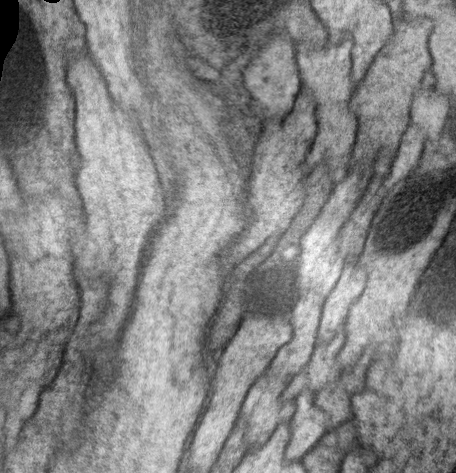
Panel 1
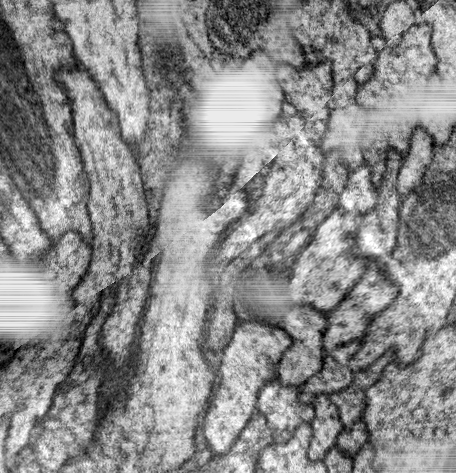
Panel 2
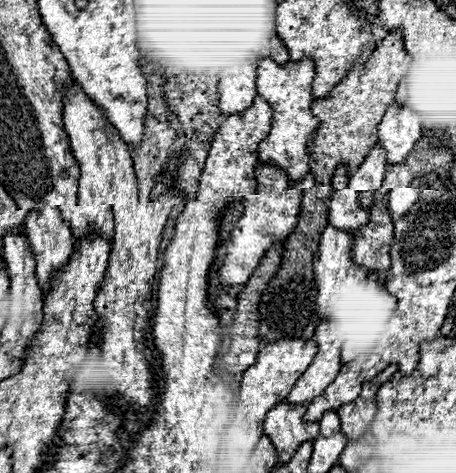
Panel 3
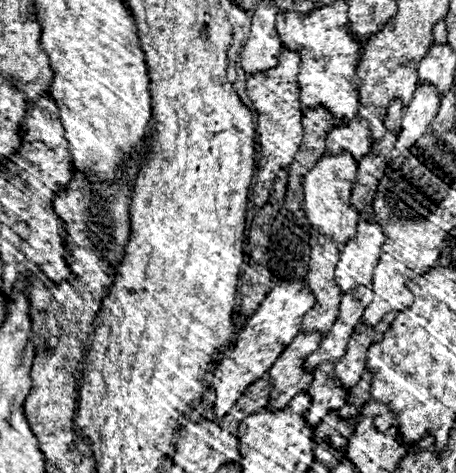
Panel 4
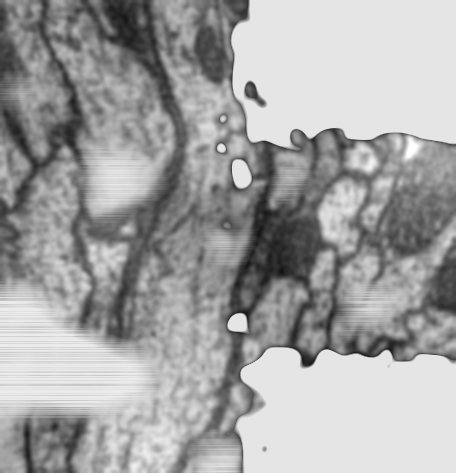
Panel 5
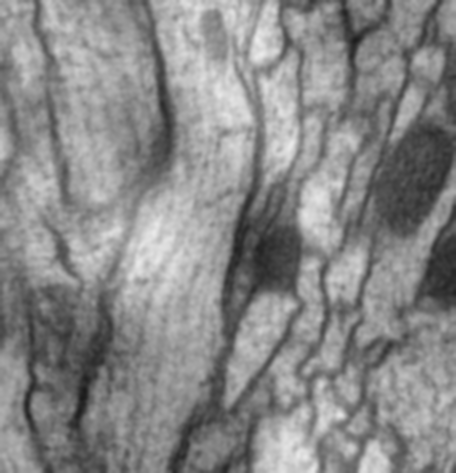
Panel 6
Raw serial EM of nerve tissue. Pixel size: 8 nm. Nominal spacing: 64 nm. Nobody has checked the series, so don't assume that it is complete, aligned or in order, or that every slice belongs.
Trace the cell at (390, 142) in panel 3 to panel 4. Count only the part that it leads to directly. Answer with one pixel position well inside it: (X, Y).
(440, 66)

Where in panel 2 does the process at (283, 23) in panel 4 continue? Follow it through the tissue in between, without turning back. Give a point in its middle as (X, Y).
(309, 91)

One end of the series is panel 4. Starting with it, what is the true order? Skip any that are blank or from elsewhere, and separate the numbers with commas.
4, 6, 5, 1, 2, 3

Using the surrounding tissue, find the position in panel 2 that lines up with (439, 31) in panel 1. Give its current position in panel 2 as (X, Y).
(443, 30)

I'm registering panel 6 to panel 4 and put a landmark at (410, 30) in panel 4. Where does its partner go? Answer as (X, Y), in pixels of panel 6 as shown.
(401, 19)

